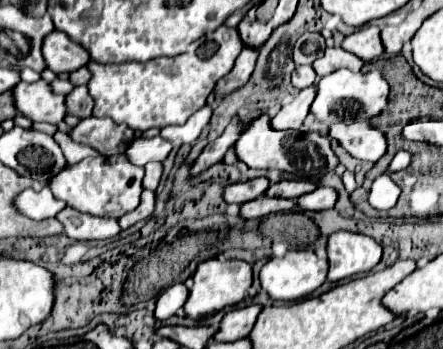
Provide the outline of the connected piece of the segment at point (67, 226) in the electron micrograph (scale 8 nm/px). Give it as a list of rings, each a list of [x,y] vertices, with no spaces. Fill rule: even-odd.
[[[65,206],[55,218],[63,224],[63,230],[71,240],[105,240],[121,232],[115,218],[83,214],[83,212],[71,210],[69,206]]]

